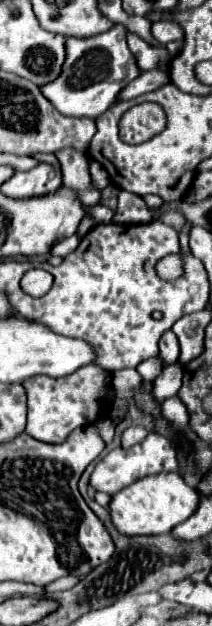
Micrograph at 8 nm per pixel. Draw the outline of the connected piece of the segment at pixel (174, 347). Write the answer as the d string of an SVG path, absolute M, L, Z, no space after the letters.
M172 330L164 332L162 338L160 338L160 362L162 366L168 366L168 364L174 364L180 356L180 342L176 340L176 334Z

